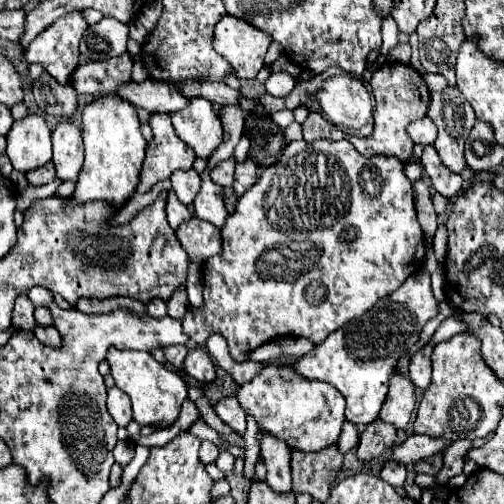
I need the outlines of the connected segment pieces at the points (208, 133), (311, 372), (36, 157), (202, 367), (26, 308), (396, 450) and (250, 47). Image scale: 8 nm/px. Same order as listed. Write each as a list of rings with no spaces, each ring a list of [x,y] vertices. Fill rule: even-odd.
[[[191,98],[175,116],[179,118],[171,120],[177,136],[189,144],[199,158],[209,160],[213,150],[223,142],[223,128],[211,102],[205,98]]]
[[[427,268],[417,270],[415,274],[411,274],[401,288],[397,288],[393,294],[385,296],[383,300],[379,300],[371,310],[367,310],[361,318],[355,318],[351,322],[347,322],[341,330],[333,332],[325,342],[317,344],[307,356],[299,358],[293,364],[293,370],[297,374],[303,374],[303,378],[309,380],[319,380],[319,382],[327,382],[331,386],[335,386],[343,398],[347,400],[347,410],[345,410],[345,418],[353,424],[369,424],[373,422],[373,418],[379,416],[379,410],[383,406],[383,400],[387,396],[387,388],[389,388],[389,376],[393,374],[397,360],[419,340],[419,334],[423,330],[423,326],[435,318],[439,314],[439,306],[435,302],[433,290],[431,290],[431,280],[429,280],[429,272]]]
[[[41,116],[17,120],[7,134],[7,156],[15,170],[29,172],[51,160],[51,130]]]
[[[195,348],[185,358],[185,372],[197,378],[199,382],[213,382],[215,380],[215,364],[203,348]]]
[[[21,294],[21,298],[17,298],[15,308],[13,308],[13,326],[21,328],[21,330],[33,330],[35,328],[35,318],[33,318],[33,304],[31,300]]]
[[[409,436],[405,442],[393,446],[391,456],[387,460],[399,462],[399,464],[413,464],[433,454],[441,454],[445,446],[447,446],[445,440],[437,440],[429,436]]]
[[[225,16],[215,24],[213,48],[233,68],[235,78],[255,78],[265,66],[263,58],[273,40],[239,18]]]

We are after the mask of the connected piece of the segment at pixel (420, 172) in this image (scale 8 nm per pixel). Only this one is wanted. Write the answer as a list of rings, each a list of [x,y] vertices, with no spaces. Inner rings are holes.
[[[417,160],[417,162],[407,162],[405,164],[405,174],[407,174],[407,178],[411,178],[411,182],[415,182],[417,178],[425,176],[425,170],[423,170],[421,162]]]

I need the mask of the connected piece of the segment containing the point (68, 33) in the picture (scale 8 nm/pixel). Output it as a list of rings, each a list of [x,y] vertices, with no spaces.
[[[81,12],[67,14],[53,22],[43,34],[39,34],[27,48],[25,58],[27,64],[41,64],[47,74],[51,74],[61,84],[71,84],[71,76],[75,68],[79,66],[79,42],[83,38],[83,32],[87,30],[87,22],[83,20]]]

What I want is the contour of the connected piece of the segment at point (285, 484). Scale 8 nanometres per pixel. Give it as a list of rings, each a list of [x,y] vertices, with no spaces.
[[[265,434],[261,440],[261,456],[267,466],[265,482],[277,494],[291,492],[291,450],[285,442]]]

